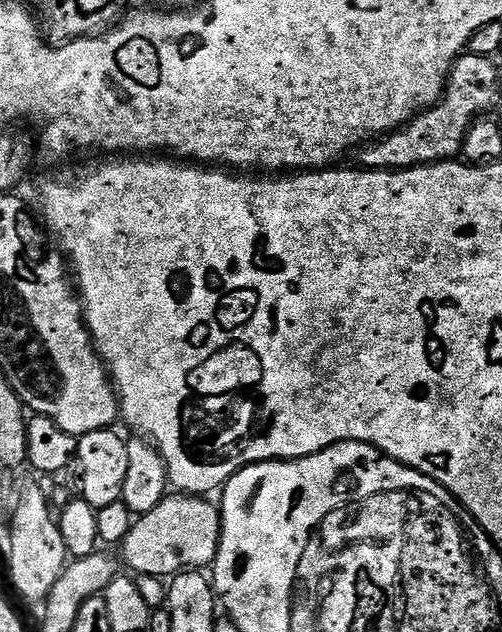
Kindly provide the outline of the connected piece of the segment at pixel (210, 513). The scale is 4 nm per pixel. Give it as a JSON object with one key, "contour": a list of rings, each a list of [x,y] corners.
{"contour":[[[168,494],[153,510],[142,513],[132,523],[129,534],[121,545],[121,560],[124,565],[132,568],[135,574],[153,575],[160,578],[171,578],[184,570],[203,570],[214,565],[215,555],[219,549],[219,530],[221,527],[221,512],[218,507],[210,504],[210,499],[186,494]]]}

